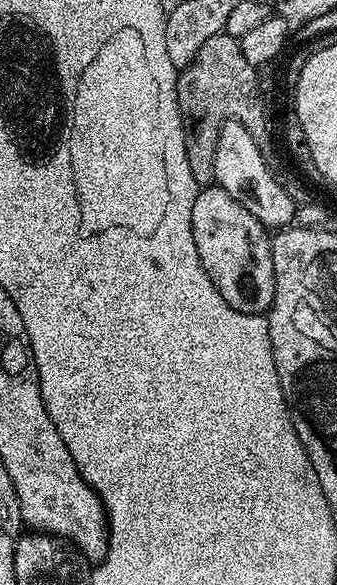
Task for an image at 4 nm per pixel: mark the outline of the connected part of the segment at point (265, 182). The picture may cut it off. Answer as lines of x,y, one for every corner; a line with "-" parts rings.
225,122
217,138
217,154
215,155
214,183
229,194
236,202
245,206
247,215
257,218
268,230
278,230
295,224
296,202
289,196
284,182
278,180
267,169
267,160
263,157
264,149
241,126
241,122

